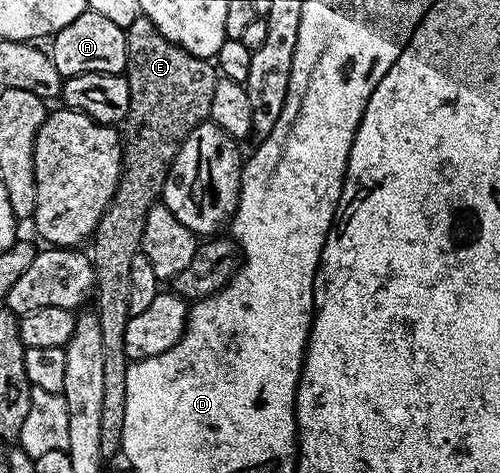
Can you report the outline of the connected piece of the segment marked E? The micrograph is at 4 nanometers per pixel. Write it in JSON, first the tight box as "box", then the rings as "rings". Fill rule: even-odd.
{"box":[90,16,218,456],"rings":[[[143,16],[134,20],[126,28],[128,43],[128,69],[126,77],[130,84],[130,112],[122,123],[122,141],[124,143],[124,165],[120,172],[120,183],[104,210],[102,220],[96,225],[96,232],[90,239],[90,257],[96,273],[94,287],[94,312],[102,328],[102,364],[104,365],[104,387],[102,387],[102,450],[112,456],[120,450],[122,424],[126,424],[126,372],[130,359],[126,356],[126,324],[132,317],[130,312],[130,267],[134,256],[141,253],[142,232],[146,229],[146,212],[161,201],[164,185],[172,167],[172,161],[178,156],[186,136],[198,124],[209,121],[210,103],[214,101],[214,84],[218,70],[209,59],[199,58],[186,52],[178,44],[166,40],[158,28]]]}

